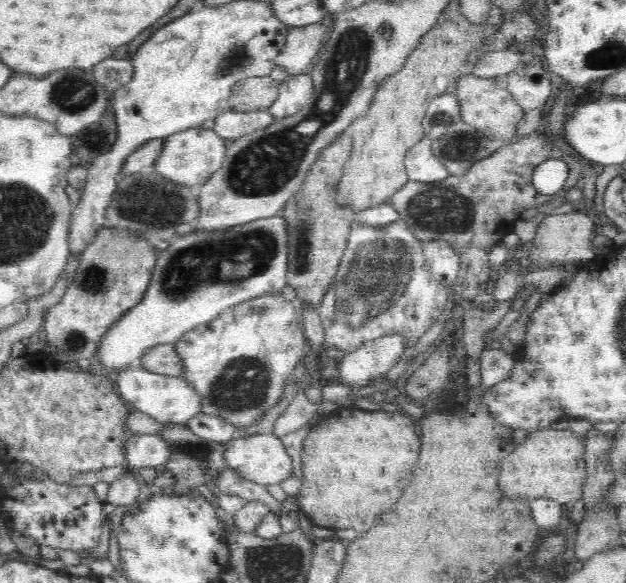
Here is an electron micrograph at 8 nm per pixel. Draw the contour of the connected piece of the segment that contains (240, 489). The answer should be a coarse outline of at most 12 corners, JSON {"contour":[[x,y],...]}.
{"contour":[[226,466],[215,482],[217,493],[259,501],[284,516],[282,502],[267,487],[244,480]]}

